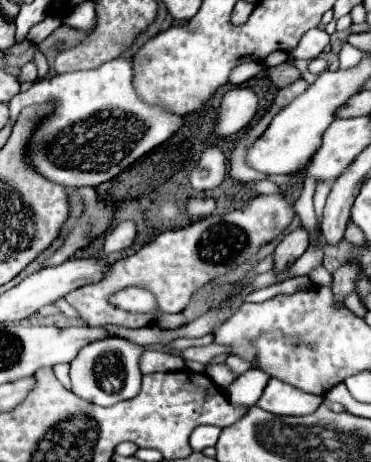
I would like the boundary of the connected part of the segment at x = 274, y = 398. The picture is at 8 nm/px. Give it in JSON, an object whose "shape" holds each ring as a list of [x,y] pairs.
{"shape":[[[269,379],[257,405],[273,415],[311,415],[323,403],[321,395],[305,393],[281,379]]]}

